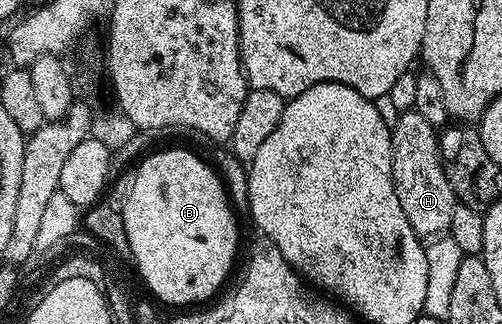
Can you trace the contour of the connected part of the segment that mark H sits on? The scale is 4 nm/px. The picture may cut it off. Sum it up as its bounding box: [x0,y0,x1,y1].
[391,108,457,240]

